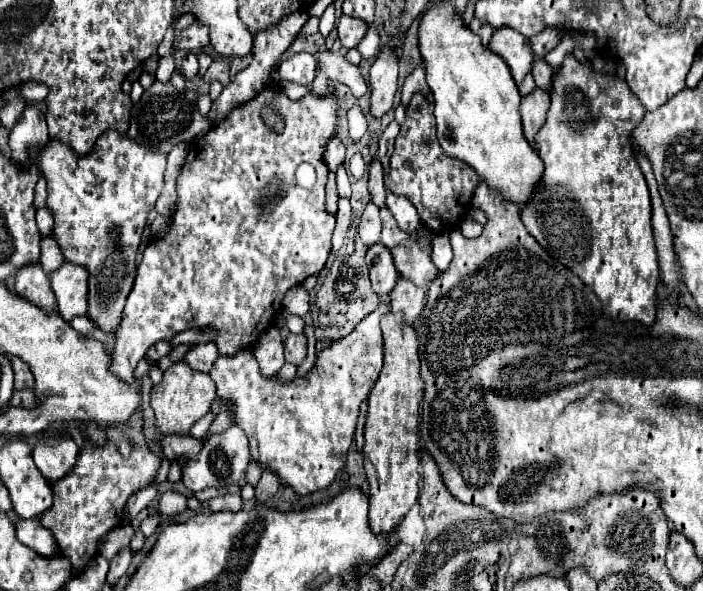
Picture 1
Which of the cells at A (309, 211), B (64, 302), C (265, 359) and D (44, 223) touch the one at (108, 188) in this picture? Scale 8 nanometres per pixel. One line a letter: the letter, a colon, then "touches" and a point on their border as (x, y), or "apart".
A: touches (126, 299)
B: touches (87, 280)
C: apart
D: touches (53, 217)

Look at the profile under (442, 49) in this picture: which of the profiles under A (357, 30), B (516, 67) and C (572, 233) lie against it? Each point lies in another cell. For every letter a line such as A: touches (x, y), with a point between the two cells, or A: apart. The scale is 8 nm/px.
A: apart
B: touches (505, 63)
C: touches (541, 179)

